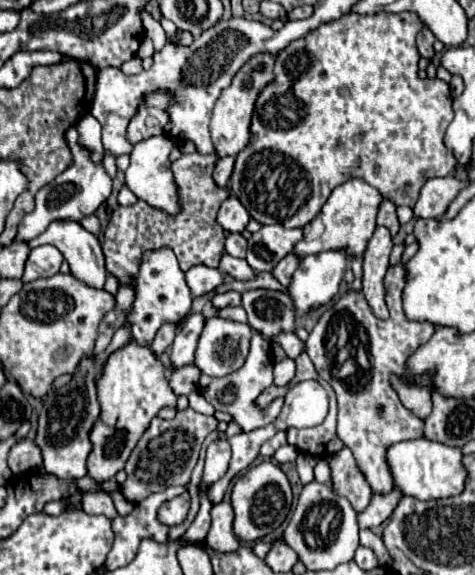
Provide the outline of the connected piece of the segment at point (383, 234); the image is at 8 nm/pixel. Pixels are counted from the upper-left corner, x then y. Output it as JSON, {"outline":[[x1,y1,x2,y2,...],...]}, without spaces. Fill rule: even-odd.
{"outline":[[378,226,374,236,370,238,366,252,364,252,364,264,362,264,362,294,374,312,376,318,384,320,388,318,388,308,384,306,384,274,388,270,388,256,392,250,392,238,388,228]]}

